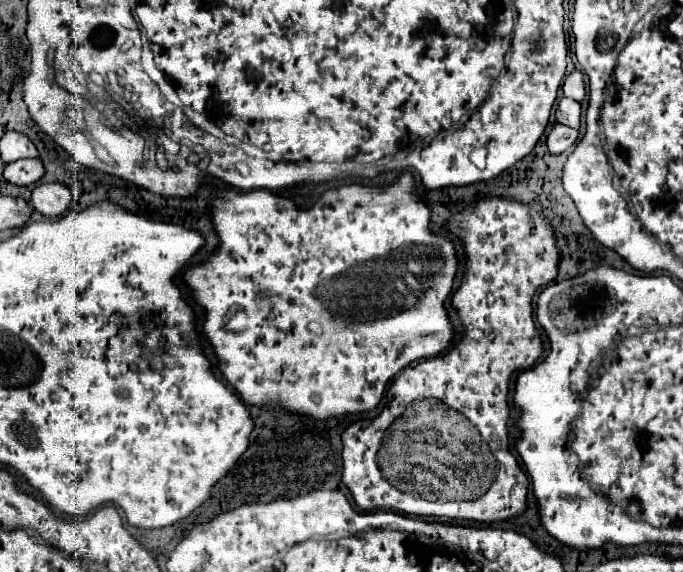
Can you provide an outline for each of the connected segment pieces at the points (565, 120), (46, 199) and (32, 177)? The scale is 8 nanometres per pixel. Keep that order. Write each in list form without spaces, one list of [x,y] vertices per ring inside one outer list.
[[[564,97],[558,103],[558,109],[556,109],[556,121],[562,123],[562,125],[578,129],[580,127],[580,103],[574,101],[574,99]]]
[[[44,183],[44,185],[36,185],[32,189],[32,207],[46,215],[46,217],[60,217],[66,215],[70,205],[74,201],[74,195],[70,191],[70,187],[66,187],[64,183]]]
[[[20,159],[4,167],[4,179],[20,187],[30,187],[38,183],[42,175],[44,175],[44,167],[40,159]]]

